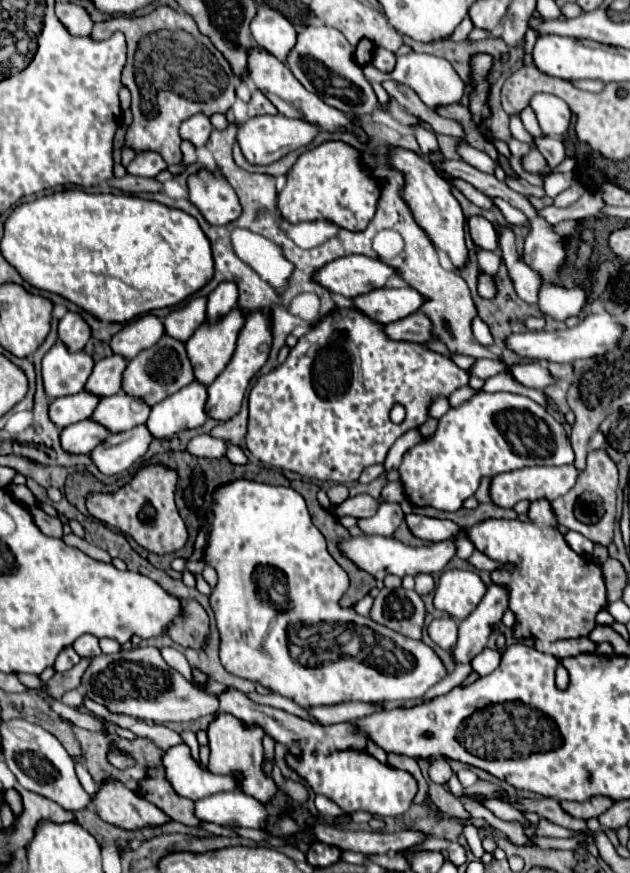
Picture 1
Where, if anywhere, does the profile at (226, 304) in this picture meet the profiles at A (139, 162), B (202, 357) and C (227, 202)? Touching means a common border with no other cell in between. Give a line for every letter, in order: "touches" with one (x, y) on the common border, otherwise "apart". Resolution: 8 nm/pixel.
A: apart
B: touches (221, 318)
C: apart

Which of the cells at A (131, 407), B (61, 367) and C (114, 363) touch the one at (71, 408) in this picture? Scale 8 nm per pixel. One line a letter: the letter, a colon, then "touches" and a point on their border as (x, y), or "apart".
A: touches (95, 408)
B: touches (66, 395)
C: touches (92, 394)

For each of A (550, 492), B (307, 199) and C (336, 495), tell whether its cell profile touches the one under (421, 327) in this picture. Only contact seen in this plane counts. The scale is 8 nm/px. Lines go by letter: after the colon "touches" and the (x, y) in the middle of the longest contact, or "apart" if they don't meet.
A: apart
B: apart
C: apart

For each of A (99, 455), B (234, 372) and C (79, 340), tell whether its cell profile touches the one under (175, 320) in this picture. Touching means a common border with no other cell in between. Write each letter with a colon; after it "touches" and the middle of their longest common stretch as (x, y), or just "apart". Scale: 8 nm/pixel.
A: apart
B: apart
C: apart

